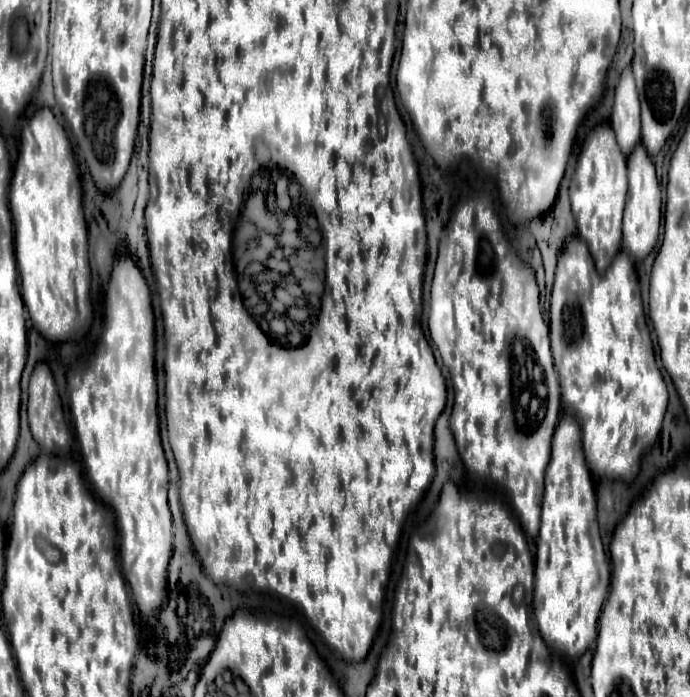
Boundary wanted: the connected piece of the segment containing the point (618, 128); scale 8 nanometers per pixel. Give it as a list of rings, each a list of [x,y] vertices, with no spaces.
[[[627,69],[615,89],[615,105],[611,115],[611,129],[615,131],[617,145],[625,157],[641,143],[641,115],[639,95],[633,79],[633,71]]]

